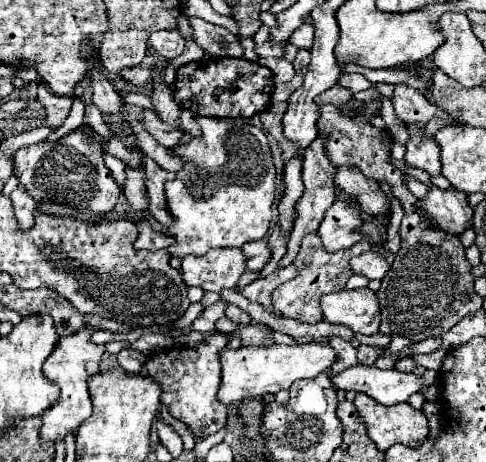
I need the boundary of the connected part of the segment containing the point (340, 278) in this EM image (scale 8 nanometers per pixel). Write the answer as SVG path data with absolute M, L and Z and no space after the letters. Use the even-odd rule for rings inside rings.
M311 232L303 238L301 242L301 250L295 258L295 264L299 268L299 274L281 284L275 292L273 292L273 304L275 304L275 310L285 316L285 318L295 318L295 320L301 320L301 322L309 322L309 324L317 324L323 320L323 314L321 314L321 308L319 308L319 300L321 296L329 294L329 292L337 292L337 290L343 290L345 288L345 282L353 276L351 268L349 268L349 260L353 256L359 256L363 252L367 252L371 248L371 242L367 238L363 238L361 242L353 244L351 248L347 250L339 250L339 252L327 252L323 250L323 244L317 236L317 232Z

